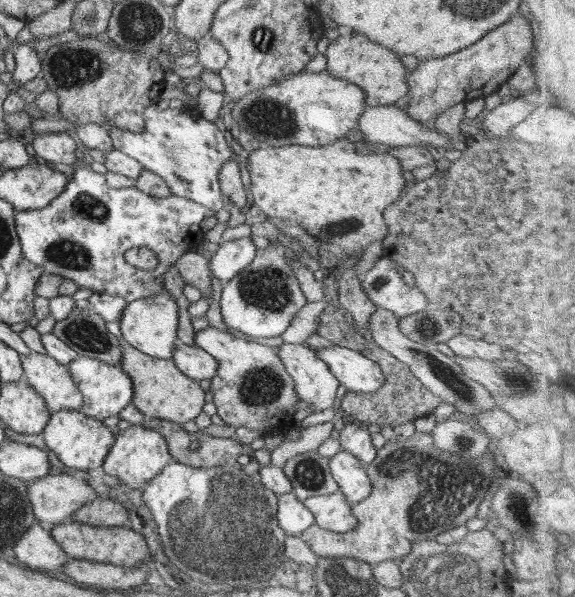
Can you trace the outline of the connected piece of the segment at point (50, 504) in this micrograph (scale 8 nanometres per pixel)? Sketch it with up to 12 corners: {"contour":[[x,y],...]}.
{"contour":[[48,474],[27,486],[37,522],[69,521],[98,496],[87,480]]}

